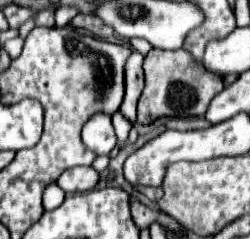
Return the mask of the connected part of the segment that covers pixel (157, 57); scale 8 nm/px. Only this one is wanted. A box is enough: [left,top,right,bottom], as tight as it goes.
[138,50,224,124]

